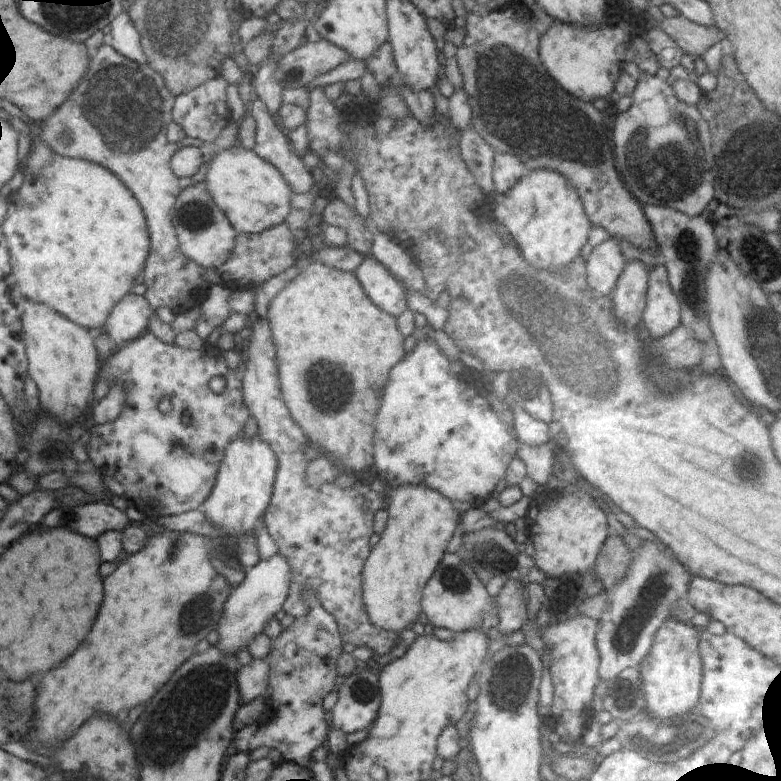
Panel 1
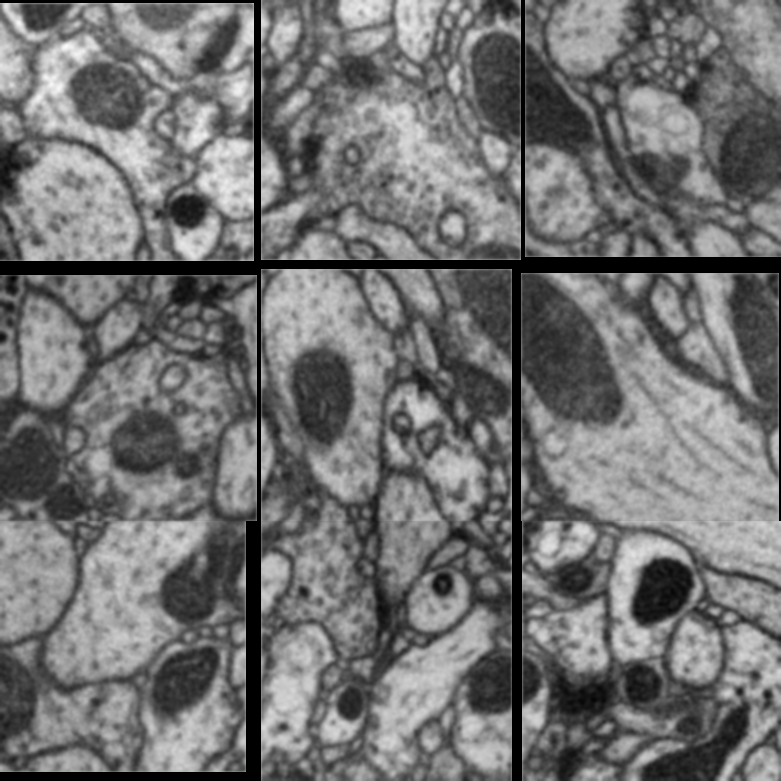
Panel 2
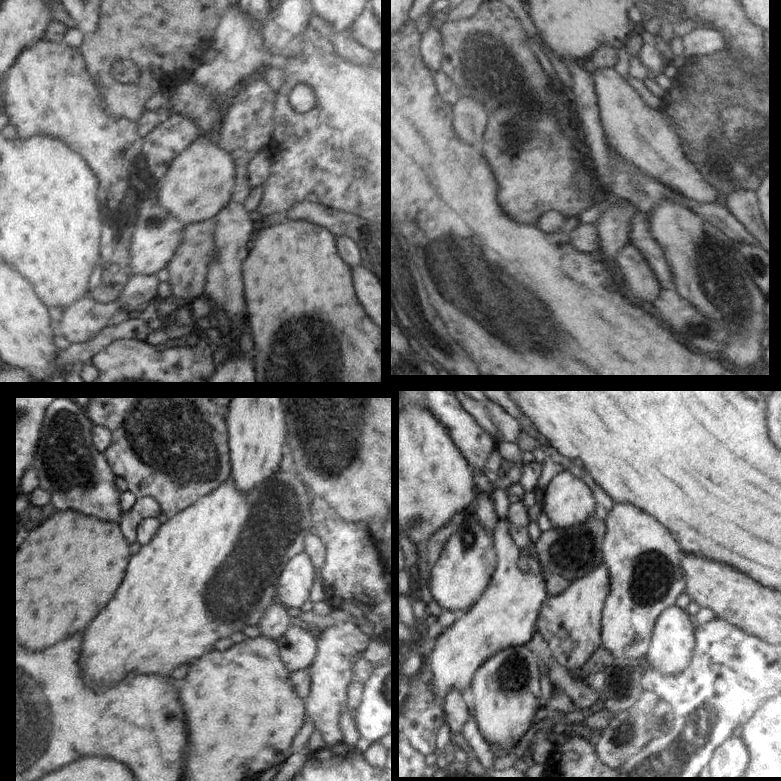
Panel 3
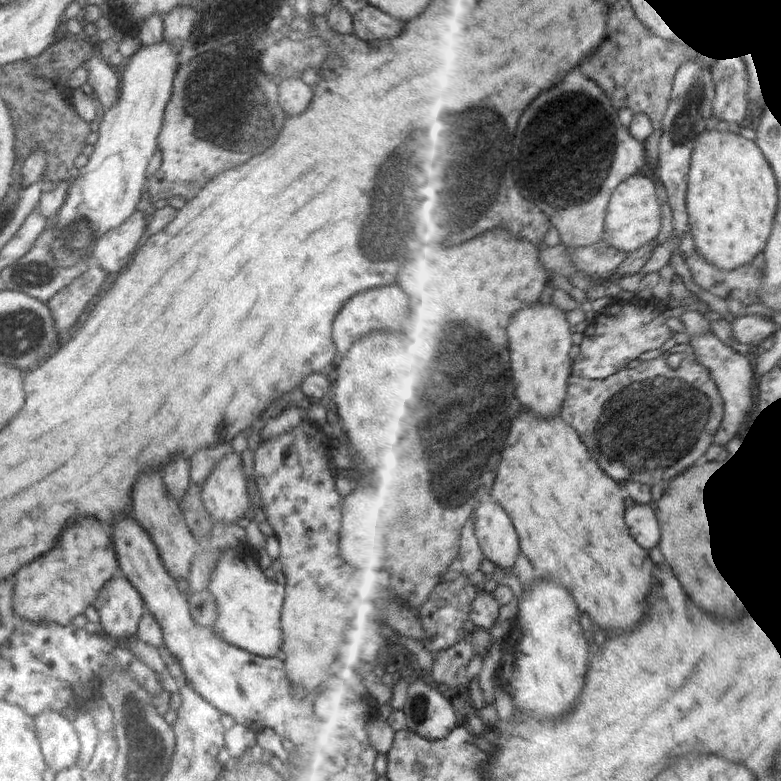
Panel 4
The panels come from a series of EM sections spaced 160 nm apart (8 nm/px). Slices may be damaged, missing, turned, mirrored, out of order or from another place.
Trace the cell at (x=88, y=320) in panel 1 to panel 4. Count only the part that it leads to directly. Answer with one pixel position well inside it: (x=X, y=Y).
(x=730, y=190)

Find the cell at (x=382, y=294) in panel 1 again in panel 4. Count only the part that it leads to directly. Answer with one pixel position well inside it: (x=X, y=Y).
(x=380, y=309)

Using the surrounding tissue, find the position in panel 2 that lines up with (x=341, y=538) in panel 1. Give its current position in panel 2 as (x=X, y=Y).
(x=339, y=544)

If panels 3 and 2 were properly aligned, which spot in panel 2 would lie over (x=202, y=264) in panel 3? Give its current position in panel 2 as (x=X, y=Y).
(x=225, y=279)

